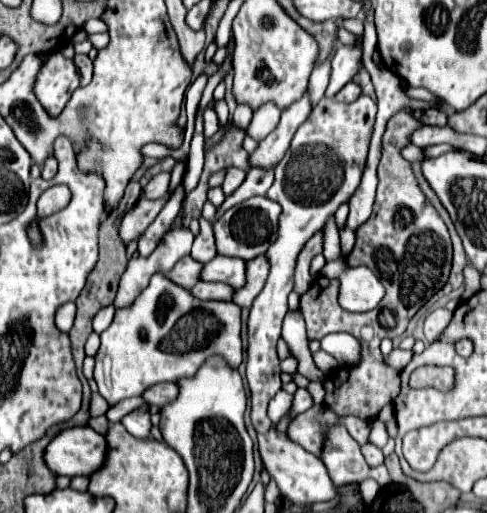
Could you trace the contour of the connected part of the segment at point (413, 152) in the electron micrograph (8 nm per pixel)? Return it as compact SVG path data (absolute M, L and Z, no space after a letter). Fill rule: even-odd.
M408 145L408 147L402 151L402 155L404 155L410 163L420 163L420 161L426 159L424 149L420 149L420 147L416 147L416 145Z

